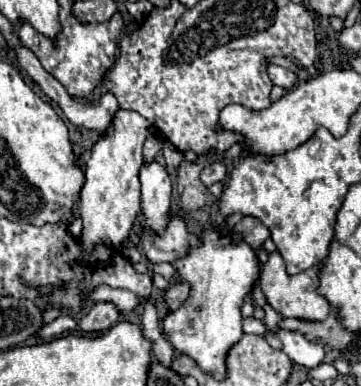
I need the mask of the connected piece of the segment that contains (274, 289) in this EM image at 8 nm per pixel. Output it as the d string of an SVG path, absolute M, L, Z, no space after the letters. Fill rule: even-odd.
M278 251L270 253L268 261L262 267L262 275L260 275L260 289L268 305L280 317L296 317L302 321L324 321L332 311L332 305L328 303L328 299L318 293L318 285L320 285L320 267L310 267L296 275L288 275L284 259Z

